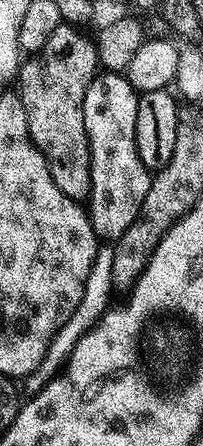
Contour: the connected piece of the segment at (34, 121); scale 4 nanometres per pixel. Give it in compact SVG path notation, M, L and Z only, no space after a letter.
M62 24L54 28L50 40L42 44L38 53L23 59L18 71L20 87L18 93L26 108L26 120L32 142L42 152L46 164L50 168L50 176L54 176L54 184L70 196L70 200L81 204L87 203L92 187L92 169L90 168L90 144L86 136L86 120L82 112L82 104L86 100L86 88L90 88L93 78L98 73L96 60L96 43L87 38L79 25Z

